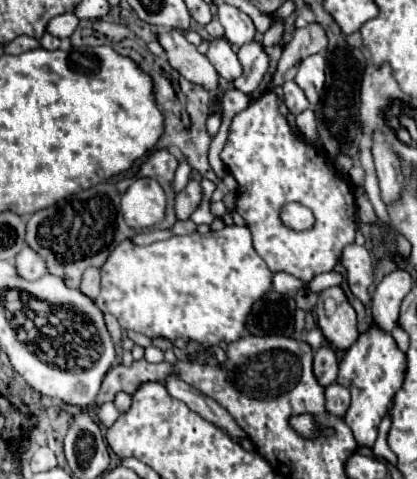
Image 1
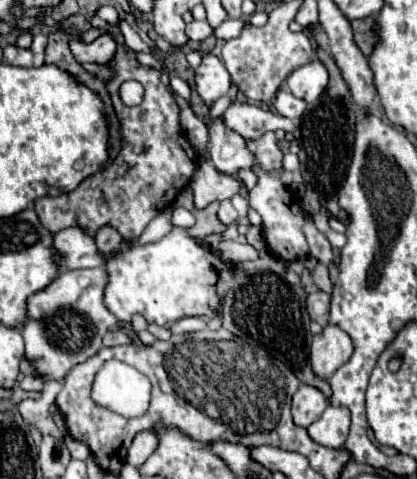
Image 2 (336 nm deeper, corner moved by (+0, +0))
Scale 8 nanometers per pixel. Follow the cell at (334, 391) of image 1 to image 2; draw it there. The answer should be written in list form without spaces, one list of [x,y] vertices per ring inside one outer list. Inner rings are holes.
[[[329,405],[323,411],[323,415],[307,427],[307,433],[315,443],[323,447],[341,449],[349,433],[349,423],[351,423],[351,415],[345,407]]]

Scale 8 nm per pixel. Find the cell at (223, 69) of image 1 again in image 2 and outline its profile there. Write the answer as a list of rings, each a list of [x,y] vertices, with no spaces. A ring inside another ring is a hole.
[[[215,53],[203,55],[201,65],[195,69],[193,81],[197,85],[199,97],[203,99],[207,107],[211,107],[219,97],[227,95],[229,85],[231,85],[231,77]]]

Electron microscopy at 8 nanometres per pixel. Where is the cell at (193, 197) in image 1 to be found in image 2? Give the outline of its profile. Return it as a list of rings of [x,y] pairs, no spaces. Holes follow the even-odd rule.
[[[199,161],[191,179],[191,187],[195,197],[195,205],[199,209],[207,207],[213,201],[231,199],[241,191],[241,181],[237,177],[219,173],[209,161]]]

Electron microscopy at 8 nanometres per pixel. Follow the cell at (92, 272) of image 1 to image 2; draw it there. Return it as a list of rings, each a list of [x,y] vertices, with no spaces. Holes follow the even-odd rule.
[[[105,225],[105,227],[101,227],[101,229],[95,233],[95,241],[97,241],[97,247],[99,247],[101,253],[109,253],[109,251],[113,251],[115,247],[121,245],[123,237],[119,235],[119,231],[117,231],[115,227]]]

